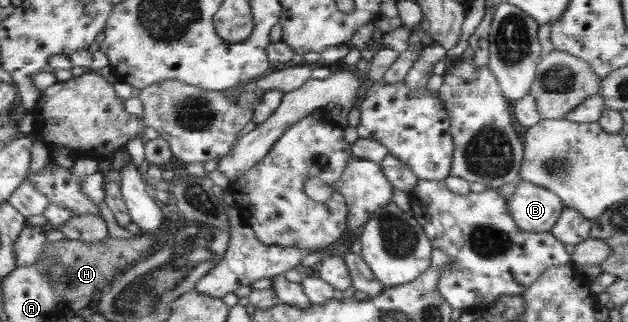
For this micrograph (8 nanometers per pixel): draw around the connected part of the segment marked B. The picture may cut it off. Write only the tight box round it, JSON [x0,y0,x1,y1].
[507,181,564,232]

